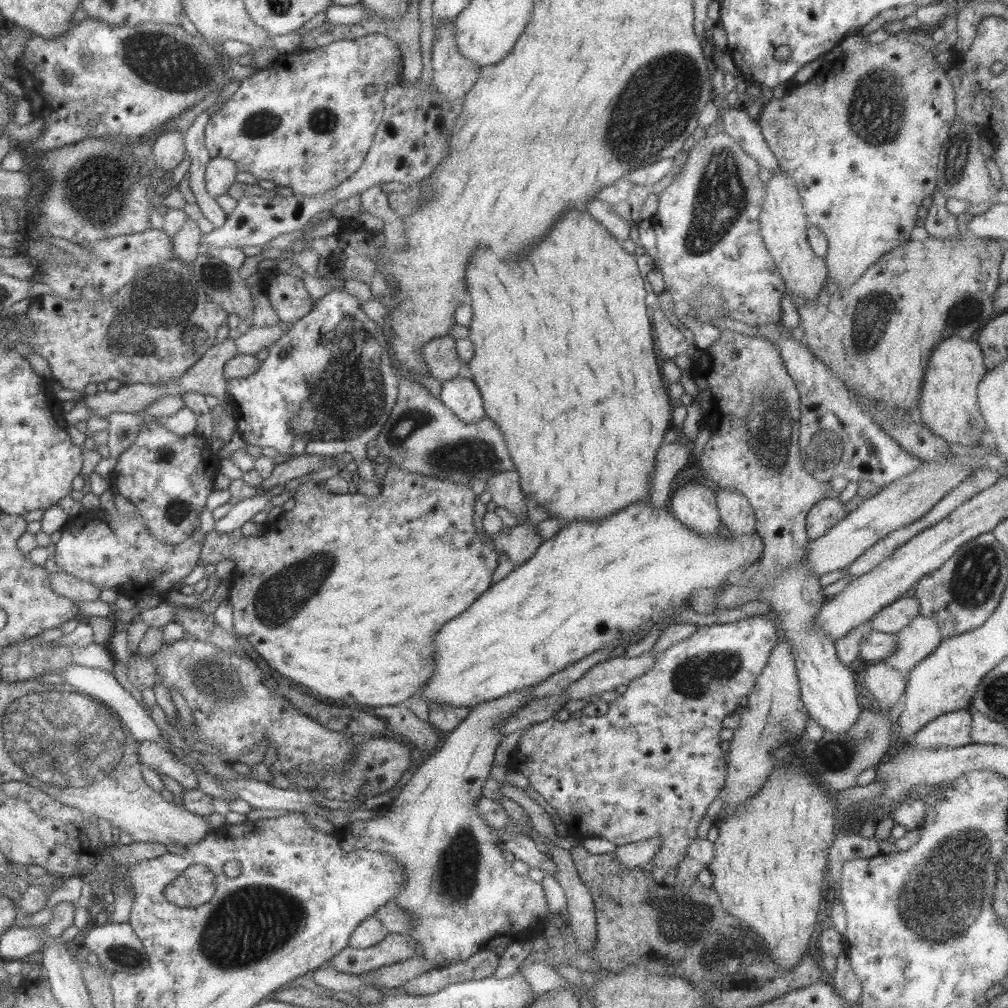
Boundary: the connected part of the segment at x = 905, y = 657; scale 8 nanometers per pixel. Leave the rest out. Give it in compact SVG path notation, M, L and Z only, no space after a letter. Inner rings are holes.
M918 615L906 628L896 633L898 648L885 660L891 667L908 675L925 656L930 656L943 639L942 631L934 617Z

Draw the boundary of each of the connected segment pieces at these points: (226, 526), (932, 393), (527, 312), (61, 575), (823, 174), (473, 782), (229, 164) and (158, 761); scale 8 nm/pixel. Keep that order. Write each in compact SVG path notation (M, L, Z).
M262 494L262 496L252 496L252 498L240 498L230 512L224 517L215 521L214 529L219 533L231 534L240 528L245 522L252 521L253 516L258 512L269 510L270 496Z
M951 336L936 344L927 360L918 413L932 434L960 446L973 446L985 438L986 424L977 401L977 386L988 370L983 363L981 346L976 341Z
M570 208L566 214L562 214L562 218L558 220L558 224L554 224L554 226L550 228L550 232L546 232L546 236L544 236L526 256L522 256L524 260L520 258L520 260L516 262L516 266L508 266L508 264L504 264L502 260L496 260L496 256L492 258L492 252L490 252L488 248L480 248L480 250L476 250L476 252L472 254L472 258L470 258L470 262L468 262L468 268L466 268L466 288L468 288L468 294L470 294L470 298L472 298L470 306L472 306L472 312L474 312L474 314L472 314L472 322L470 322L469 326L468 338L474 343L475 348L474 356L467 366L470 368L473 381L481 392L486 417L490 418L490 420L500 428L500 432L502 432L502 435L506 438L509 454L520 476L520 488L522 488L525 498L532 499L529 501L529 504L534 502L534 504L539 507L544 507L549 512L550 517L560 520L562 527L573 520L594 520L594 518L610 516L612 512L618 512L618 510L622 510L624 506L628 506L628 502L636 503L638 501L650 501L650 488L652 488L650 480L652 480L652 476L654 476L653 470L656 464L656 454L658 454L658 450L660 450L661 446L665 444L665 435L673 428L672 418L674 408L670 405L671 398L667 387L668 384L662 374L660 374L658 358L654 358L656 352L654 352L654 338L652 338L653 322L650 321L646 313L647 304L645 300L649 288L646 280L640 275L640 271L638 271L638 265L636 264L637 257L638 256L625 251L621 242L615 236L612 236L610 231L608 231L603 224L600 224L598 220L594 220L586 210Z
M57 570L50 573L51 585L57 595L65 596L70 600L84 602L87 605L100 598L101 588L91 582L76 578L67 572Z
M908 29L902 30L899 33L890 34L886 40L878 43L869 43L862 35L847 35L838 44L842 48L841 52L844 52L844 68L840 74L828 75L822 82L810 80L782 98L768 100L768 104L762 109L762 114L757 118L767 145L778 159L779 168L786 175L791 176L797 184L809 224L818 227L827 238L829 245L824 258L825 263L830 278L834 279L841 289L854 284L854 281L858 280L866 269L870 268L883 254L910 240L910 232L914 230L918 222L918 210L920 206L929 202L937 186L938 159L947 141L949 126L957 117L955 91L947 71L938 63L934 53L916 41L912 41L907 35Z
M524 689L472 707L442 748L432 752L416 769L388 812L373 819L354 821L348 830L342 830L342 848L346 852L367 848L392 855L399 862L407 879L394 901L410 920L414 920L406 935L418 944L416 956L442 964L442 967L466 961L478 951L493 951L498 946L506 950L516 942L533 942L552 924L543 886L528 875L514 872L511 860L505 859L504 851L497 845L499 829L491 827L478 812L479 798L491 774L496 748L504 737L501 722L530 701L530 691Z
M216 157L208 161L205 170L207 191L214 197L228 194L228 189L236 183L236 174L239 170L233 160Z
M142 741L138 752L142 764L146 764L157 772L166 774L177 780L185 789L193 789L198 786L196 773L190 765L179 761L168 749L165 749L156 741Z

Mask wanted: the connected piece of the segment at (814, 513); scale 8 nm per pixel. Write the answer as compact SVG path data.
M824 498L807 514L807 535L810 540L824 536L837 522L848 516L845 503L837 498Z

